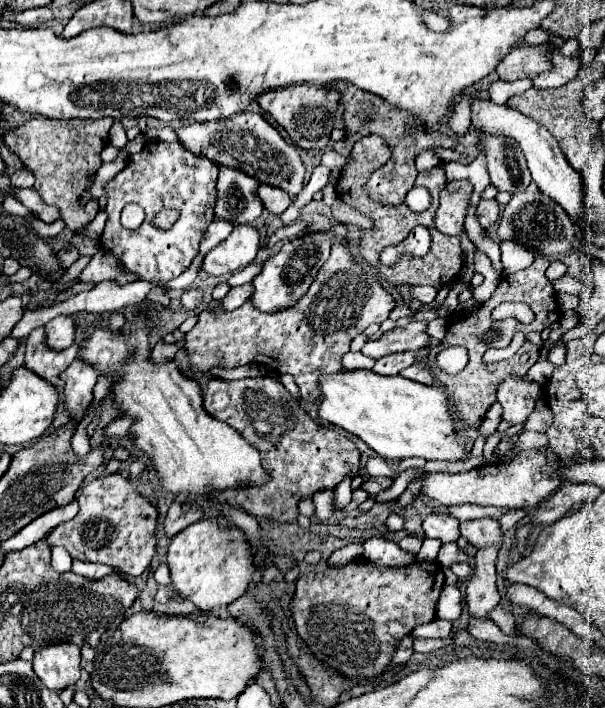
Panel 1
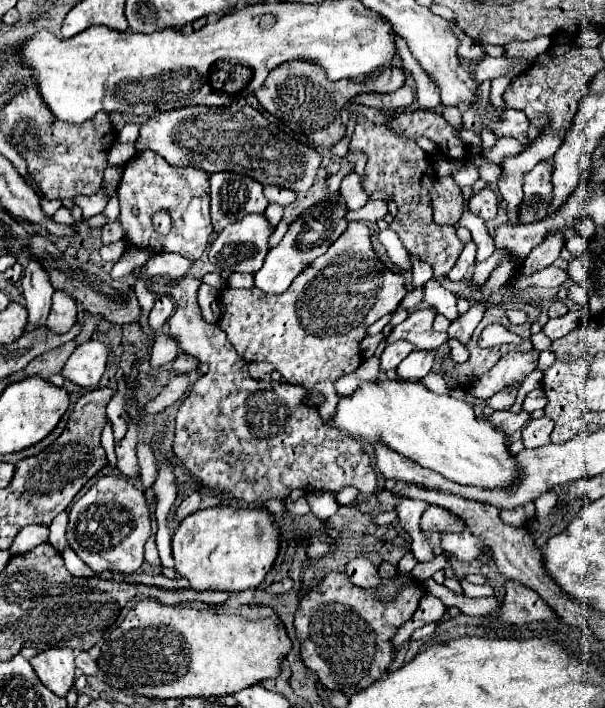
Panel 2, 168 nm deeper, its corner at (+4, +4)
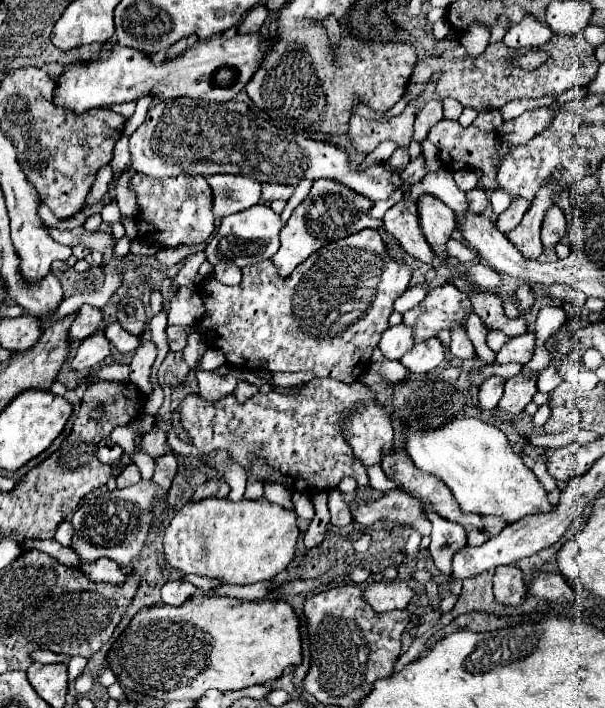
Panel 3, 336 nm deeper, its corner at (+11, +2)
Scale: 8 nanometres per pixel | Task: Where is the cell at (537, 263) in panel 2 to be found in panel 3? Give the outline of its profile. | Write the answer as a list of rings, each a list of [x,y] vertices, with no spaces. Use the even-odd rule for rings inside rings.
[[[553,204],[543,218],[543,226],[541,226],[541,240],[543,246],[555,246],[563,236],[565,236],[567,224],[565,224],[565,216],[561,212],[561,208],[557,204]]]

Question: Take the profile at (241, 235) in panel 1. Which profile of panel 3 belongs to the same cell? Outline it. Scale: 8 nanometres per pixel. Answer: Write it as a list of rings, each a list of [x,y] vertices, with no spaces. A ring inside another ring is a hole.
[[[255,204],[243,212],[225,216],[221,220],[219,232],[213,240],[209,240],[207,246],[207,260],[217,266],[217,264],[237,264],[239,268],[251,264],[253,260],[263,262],[269,260],[277,250],[279,250],[279,232],[283,228],[283,220],[279,214],[271,210],[267,204]]]

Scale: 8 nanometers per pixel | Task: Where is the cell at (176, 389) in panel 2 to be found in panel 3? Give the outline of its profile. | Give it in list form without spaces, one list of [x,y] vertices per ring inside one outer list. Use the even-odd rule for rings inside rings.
[[[209,348],[205,352],[205,356],[201,358],[201,368],[209,370],[209,372],[213,372],[215,368],[219,368],[223,364],[227,364],[227,358],[225,358],[225,354],[219,348]]]

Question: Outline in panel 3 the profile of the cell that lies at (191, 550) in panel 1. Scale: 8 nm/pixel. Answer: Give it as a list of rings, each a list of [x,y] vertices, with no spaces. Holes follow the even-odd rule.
[[[211,496],[197,502],[189,500],[173,516],[165,530],[163,548],[167,562],[185,574],[221,578],[223,584],[255,584],[271,580],[289,566],[297,538],[295,510],[285,510],[265,498],[233,502]]]

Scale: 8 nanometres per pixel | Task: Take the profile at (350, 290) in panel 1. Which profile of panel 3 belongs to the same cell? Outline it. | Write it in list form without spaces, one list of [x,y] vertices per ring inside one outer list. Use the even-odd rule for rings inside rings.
[[[361,230],[357,234],[351,234],[343,240],[337,240],[337,242],[331,242],[327,246],[323,246],[321,250],[313,252],[305,262],[301,262],[301,266],[297,266],[289,276],[281,276],[277,266],[271,262],[271,260],[265,260],[265,262],[259,262],[259,264],[253,264],[253,266],[245,266],[243,268],[243,280],[241,284],[237,286],[225,286],[221,284],[219,280],[215,278],[209,278],[209,280],[203,280],[199,282],[197,286],[197,292],[203,300],[203,306],[205,306],[205,312],[195,324],[190,326],[176,326],[168,325],[167,330],[167,342],[169,342],[169,350],[171,352],[181,352],[187,346],[187,335],[191,332],[198,332],[204,335],[208,345],[215,346],[219,350],[223,350],[227,354],[227,360],[229,364],[233,364],[235,368],[241,368],[241,370],[247,370],[247,368],[255,368],[255,366],[263,366],[267,368],[269,372],[299,372],[299,370],[311,370],[317,374],[317,378],[335,378],[339,382],[355,382],[363,370],[367,370],[369,362],[371,362],[371,354],[373,350],[377,348],[379,340],[381,340],[381,334],[389,328],[389,316],[393,312],[393,302],[407,290],[409,286],[409,280],[411,280],[411,266],[407,266],[405,262],[397,262],[389,256],[387,252],[387,242],[381,238],[379,230]]]

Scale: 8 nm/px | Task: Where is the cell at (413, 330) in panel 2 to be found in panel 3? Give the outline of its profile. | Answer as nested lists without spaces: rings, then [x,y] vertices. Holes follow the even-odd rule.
[[[445,282],[431,288],[419,306],[403,314],[403,324],[415,332],[415,342],[429,340],[441,330],[453,330],[455,326],[467,328],[467,316],[473,312],[469,296],[461,294],[453,284]]]

